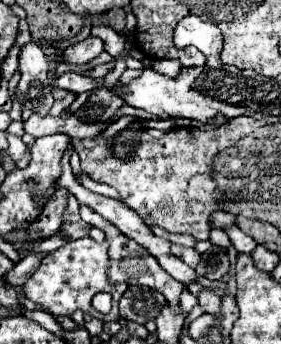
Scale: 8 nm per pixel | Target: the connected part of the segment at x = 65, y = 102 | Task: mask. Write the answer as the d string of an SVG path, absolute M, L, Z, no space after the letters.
M53 89L53 97L55 97L55 103L53 103L53 107L51 107L51 111L49 111L49 115L59 115L65 107L69 107L73 101L75 101L75 93L71 93L71 91L63 91L63 89Z

